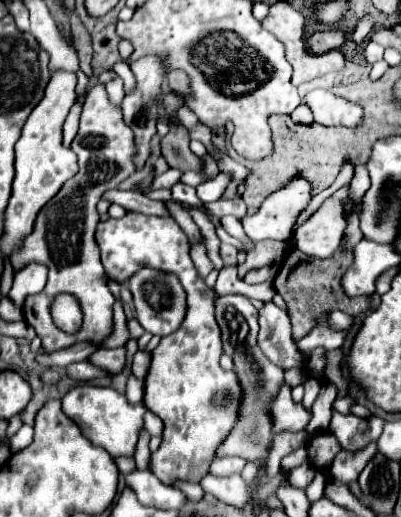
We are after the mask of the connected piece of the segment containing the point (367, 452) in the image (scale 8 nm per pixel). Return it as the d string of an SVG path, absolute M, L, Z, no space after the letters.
M376 440L370 442L368 446L364 446L362 450L356 450L356 452L348 452L348 450L342 450L334 464L330 466L330 478L336 482L336 484L350 484L358 478L358 474L362 472L364 464L376 454Z

